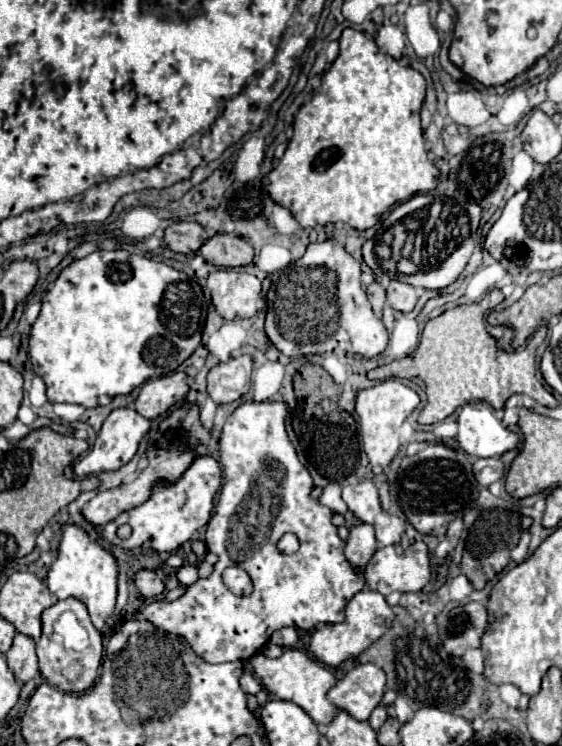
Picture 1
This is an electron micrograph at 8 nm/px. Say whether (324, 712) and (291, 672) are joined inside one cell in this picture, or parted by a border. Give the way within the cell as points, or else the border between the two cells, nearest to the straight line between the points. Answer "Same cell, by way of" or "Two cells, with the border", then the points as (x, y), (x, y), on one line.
Same cell, by way of (324, 709)

